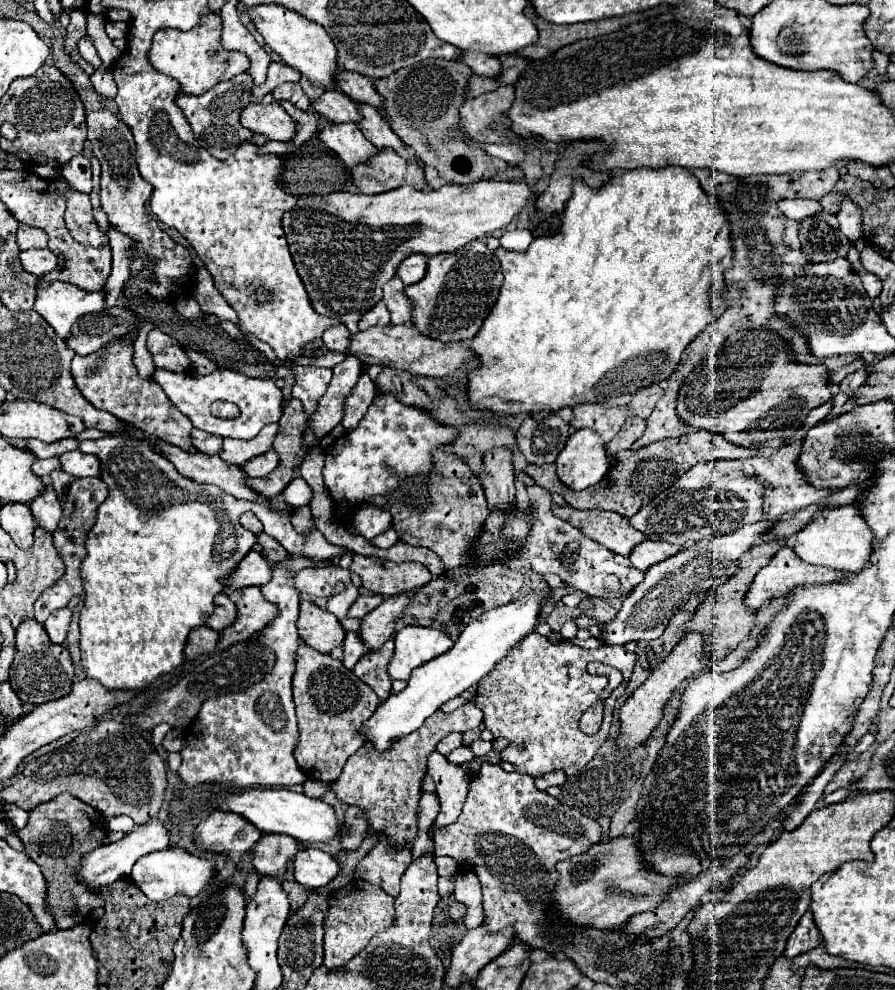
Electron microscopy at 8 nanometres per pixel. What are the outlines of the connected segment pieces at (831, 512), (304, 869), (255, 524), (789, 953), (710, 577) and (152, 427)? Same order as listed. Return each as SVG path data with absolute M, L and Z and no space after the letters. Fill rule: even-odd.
M844 505L832 509L826 507L818 515L814 515L808 521L808 525L802 531L798 531L798 535L790 539L790 547L802 561L810 565L822 565L822 567L854 573L858 569L864 569L866 561L870 561L872 533L870 527L864 525L864 519L858 515L856 505Z
M308 847L300 849L294 857L294 879L308 889L320 889L338 875L338 863L332 855Z
M244 513L244 515L240 517L240 523L242 523L248 531L252 531L254 535L258 535L258 533L262 531L262 523L260 523L260 519L258 519L254 513Z
M804 913L798 927L794 929L794 933L790 935L788 939L788 945L786 945L786 957L796 957L796 955L802 955L810 949L816 949L820 945L820 933L812 921L812 913Z
M770 521L744 525L742 529L730 535L718 535L718 537L698 541L692 549L682 549L674 557L668 557L652 565L644 573L644 581L638 587L634 587L632 593L624 599L624 605L618 611L618 615L600 627L602 631L600 641L604 645L624 645L628 641L658 639L664 633L668 621L690 599L690 595L702 595L708 589L714 589L732 577L734 569L738 569L738 557L746 549L758 545L764 539L766 529L770 525L772 525Z
M116 341L110 343L108 349L102 347L94 355L86 355L86 357L76 355L72 361L72 375L76 379L78 389L96 409L108 411L120 421L140 427L148 435L156 435L156 439L168 441L172 445L180 445L182 449L192 449L190 443L192 421L180 415L178 409L168 409L168 397L164 395L160 385L154 385L154 381L142 379L138 375L136 367L132 365L132 353L134 353L132 345Z

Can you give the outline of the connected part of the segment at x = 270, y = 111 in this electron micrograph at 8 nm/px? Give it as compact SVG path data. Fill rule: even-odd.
M260 105L256 119L256 133L276 141L290 141L296 133L296 123L286 115L280 105Z

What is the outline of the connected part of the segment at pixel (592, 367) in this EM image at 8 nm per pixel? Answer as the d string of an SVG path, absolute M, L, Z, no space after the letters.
M682 167L670 169L632 169L624 171L620 177L610 179L600 189L590 189L582 181L576 181L574 195L570 197L566 211L560 215L562 229L552 237L536 237L526 253L506 251L498 247L494 255L500 259L504 283L500 287L500 295L488 313L482 329L472 339L470 349L478 355L478 367L468 371L468 401L474 409L490 411L496 415L520 415L520 413L536 413L536 411L558 411L562 407L576 407L580 403L600 403L612 397L620 397L626 393L634 393L642 387L668 379L676 369L682 351L686 345L708 325L712 323L724 307L714 309L710 305L710 289L724 289L722 273L730 267L732 249L730 249L730 229L726 229L726 217L714 207L710 197L698 189L698 181L690 177L690 173Z

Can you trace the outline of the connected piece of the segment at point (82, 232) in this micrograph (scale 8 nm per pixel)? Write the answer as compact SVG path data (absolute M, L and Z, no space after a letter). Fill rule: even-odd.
M58 179L62 193L66 195L68 203L66 203L66 213L64 213L64 221L66 227L70 231L70 235L84 245L102 245L104 241L108 241L108 237L98 229L98 225L92 219L92 205L90 205L90 197L72 189L72 185L68 185L64 179Z

